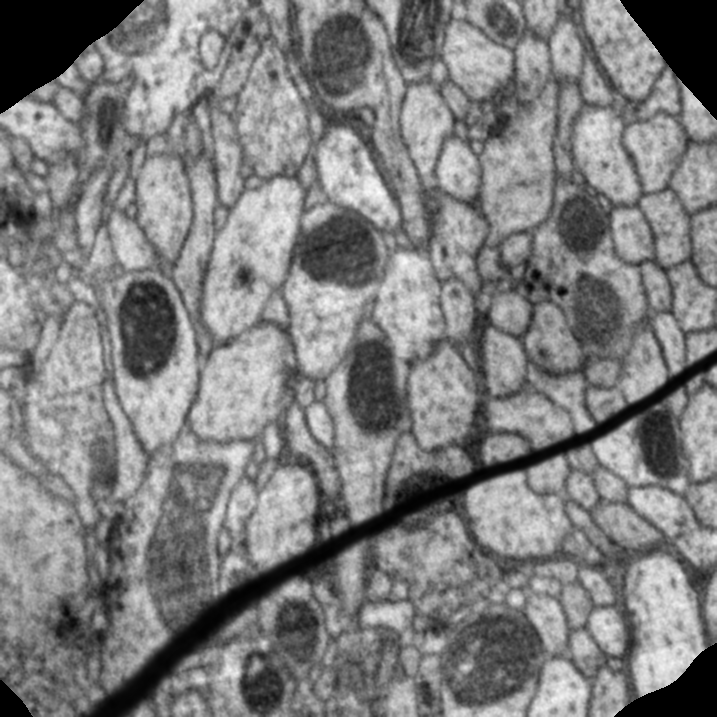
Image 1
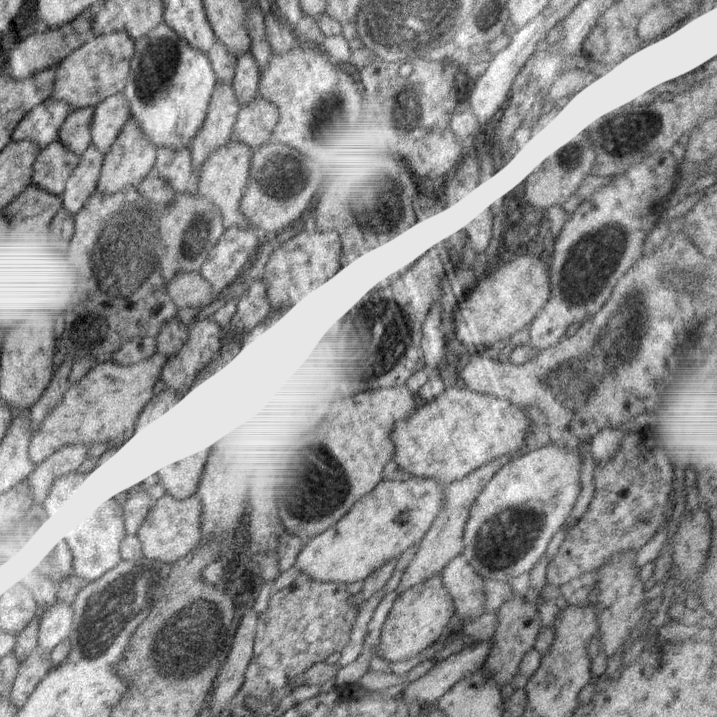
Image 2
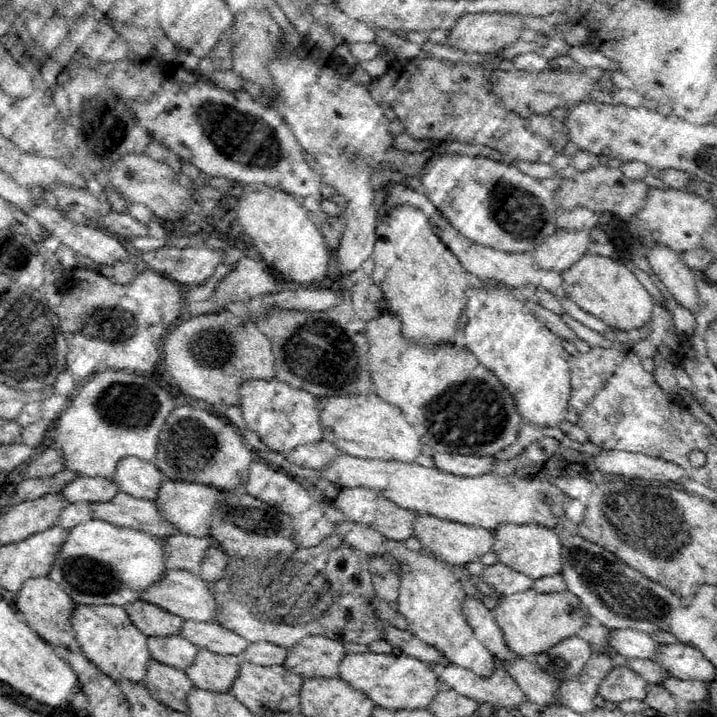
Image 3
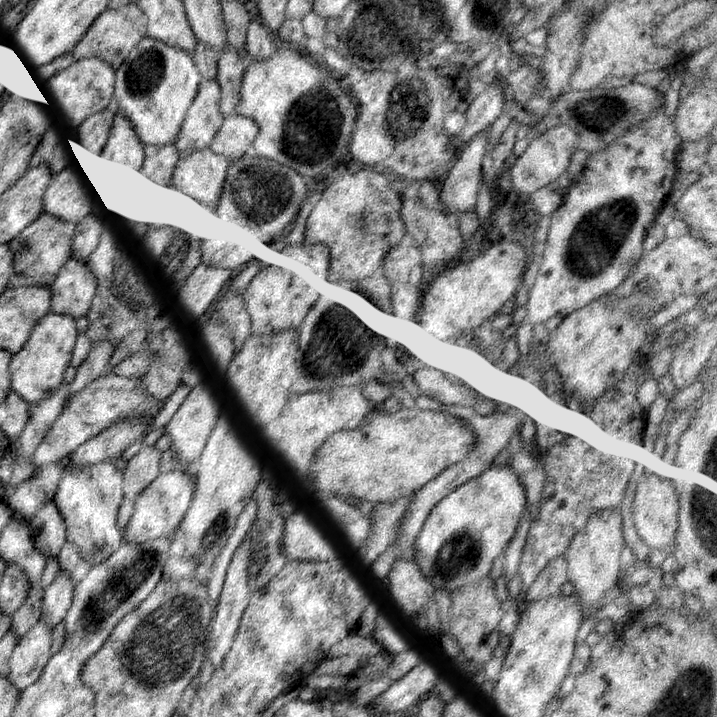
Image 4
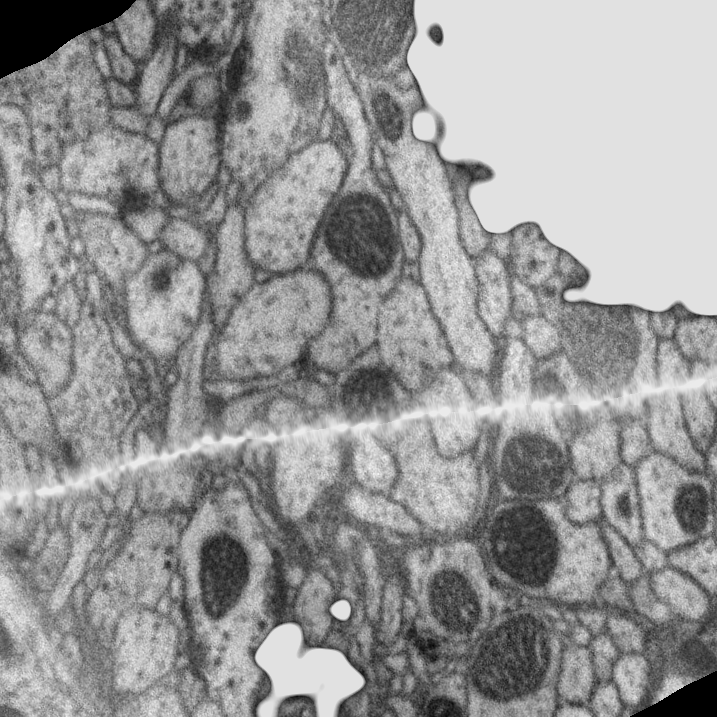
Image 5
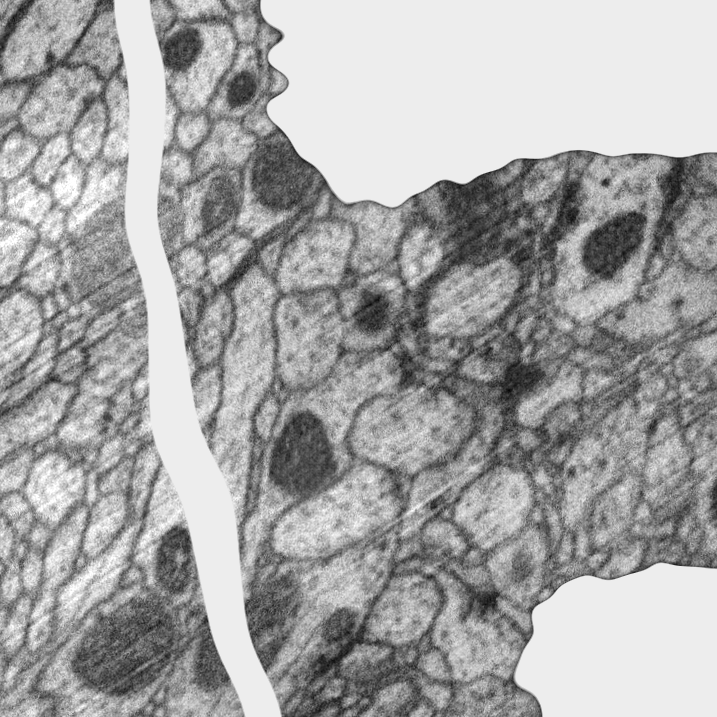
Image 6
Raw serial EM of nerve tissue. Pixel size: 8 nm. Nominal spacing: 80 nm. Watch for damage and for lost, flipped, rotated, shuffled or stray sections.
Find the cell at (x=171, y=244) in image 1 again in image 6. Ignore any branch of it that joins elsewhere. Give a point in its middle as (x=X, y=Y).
(x=404, y=614)

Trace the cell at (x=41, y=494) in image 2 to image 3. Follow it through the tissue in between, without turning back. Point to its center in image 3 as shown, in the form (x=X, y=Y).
(x=485, y=628)

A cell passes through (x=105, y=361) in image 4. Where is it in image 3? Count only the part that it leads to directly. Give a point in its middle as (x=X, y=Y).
(x=397, y=637)

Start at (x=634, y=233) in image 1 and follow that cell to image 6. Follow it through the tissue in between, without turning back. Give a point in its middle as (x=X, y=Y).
(x=39, y=273)

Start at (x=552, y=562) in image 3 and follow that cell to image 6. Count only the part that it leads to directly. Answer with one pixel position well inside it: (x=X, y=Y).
(x=110, y=516)

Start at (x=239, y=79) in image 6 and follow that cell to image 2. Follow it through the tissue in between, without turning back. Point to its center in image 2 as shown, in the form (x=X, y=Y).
(x=217, y=131)

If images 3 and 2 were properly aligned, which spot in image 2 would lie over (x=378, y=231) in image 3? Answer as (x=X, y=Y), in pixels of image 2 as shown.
(x=492, y=400)

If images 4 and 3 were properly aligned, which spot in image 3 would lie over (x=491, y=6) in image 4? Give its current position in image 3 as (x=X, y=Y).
(x=2, y=255)

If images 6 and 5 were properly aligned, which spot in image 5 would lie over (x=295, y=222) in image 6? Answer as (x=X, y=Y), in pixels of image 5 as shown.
(x=498, y=433)

